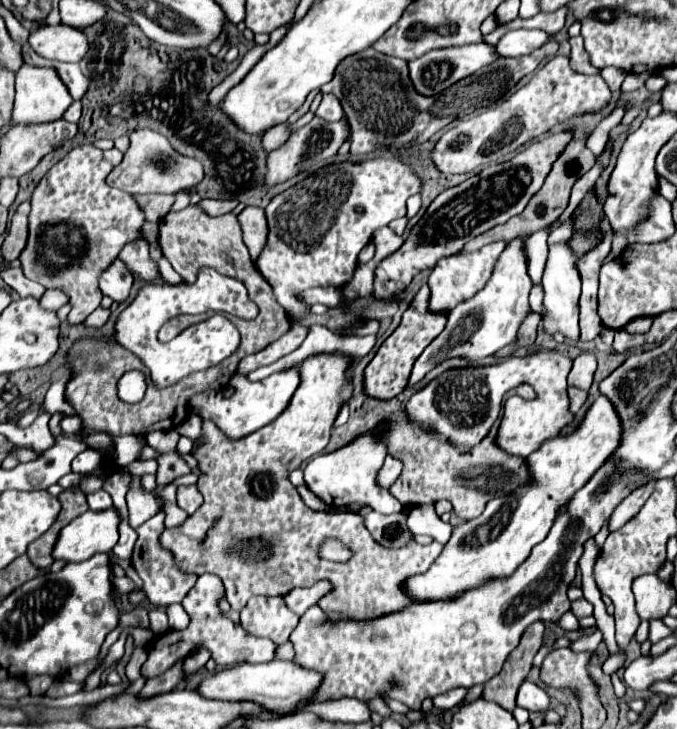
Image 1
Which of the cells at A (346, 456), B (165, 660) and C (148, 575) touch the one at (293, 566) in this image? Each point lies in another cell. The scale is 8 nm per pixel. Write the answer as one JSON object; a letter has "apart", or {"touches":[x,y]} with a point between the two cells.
{"A":{"touches":[310,459]},"B":{"touches":[218,578]},"C":{"touches":[171,556]}}

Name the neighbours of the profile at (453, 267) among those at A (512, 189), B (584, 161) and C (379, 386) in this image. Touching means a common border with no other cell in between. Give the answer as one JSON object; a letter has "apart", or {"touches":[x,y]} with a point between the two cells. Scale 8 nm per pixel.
{"A":{"touches":[444,256]},"B":{"touches":[484,245]},"C":{"touches":[429,301]}}

